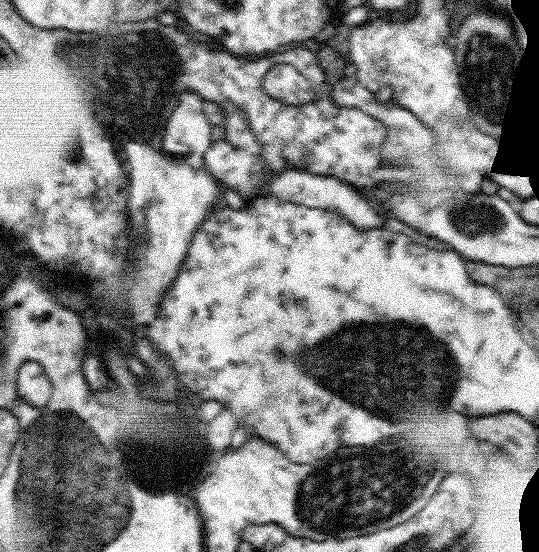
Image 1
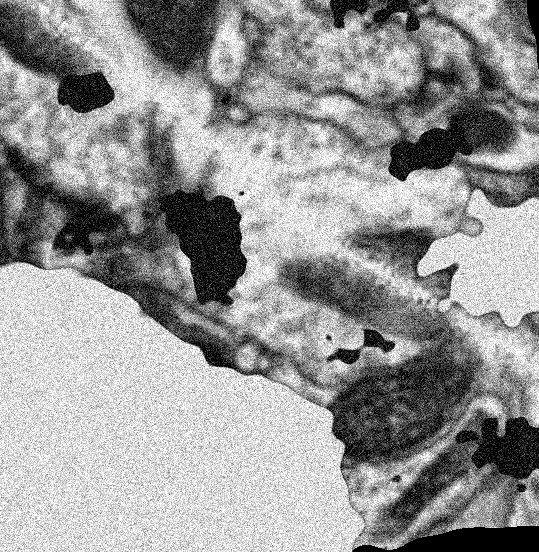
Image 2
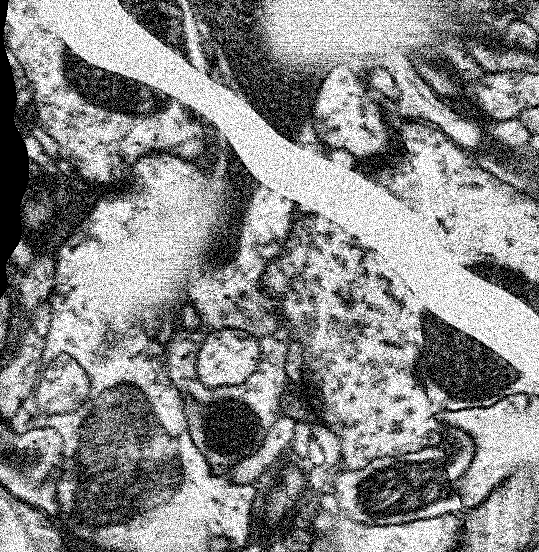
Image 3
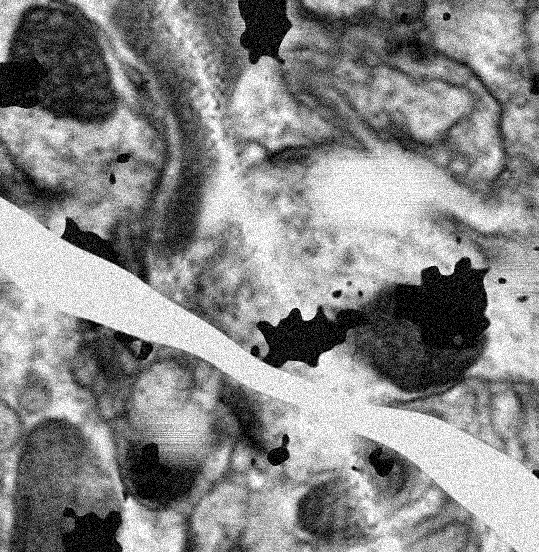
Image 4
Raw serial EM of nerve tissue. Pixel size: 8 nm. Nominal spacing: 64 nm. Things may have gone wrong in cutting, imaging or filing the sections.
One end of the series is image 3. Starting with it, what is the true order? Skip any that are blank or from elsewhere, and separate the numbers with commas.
3, 4, 1, 2

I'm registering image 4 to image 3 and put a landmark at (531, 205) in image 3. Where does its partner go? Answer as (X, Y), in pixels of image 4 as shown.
(447, 236)

